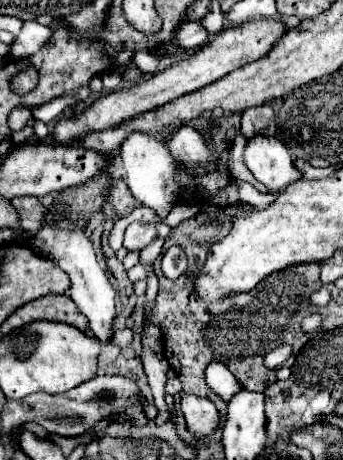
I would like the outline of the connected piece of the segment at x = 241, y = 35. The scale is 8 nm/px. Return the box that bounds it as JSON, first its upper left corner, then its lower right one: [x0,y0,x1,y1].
[53,20,287,144]

